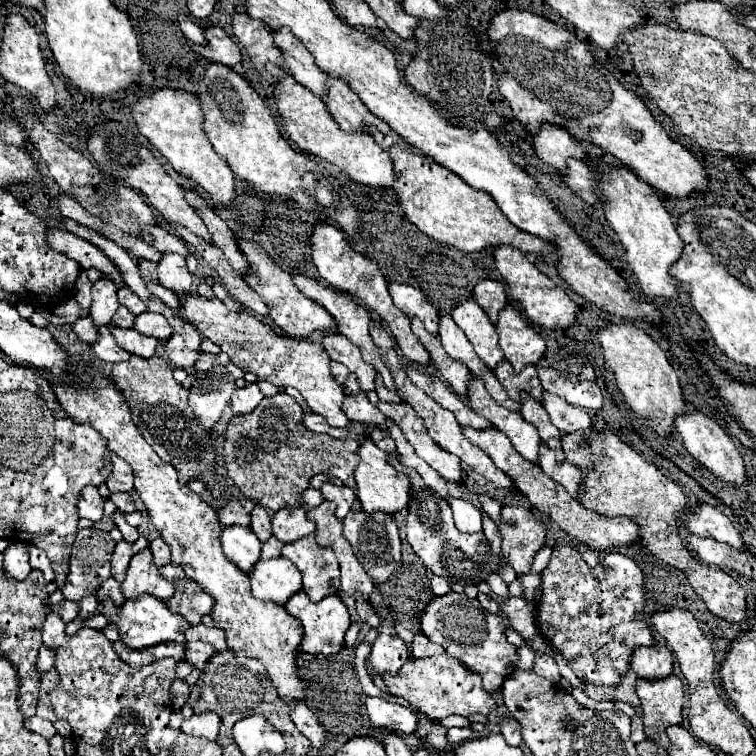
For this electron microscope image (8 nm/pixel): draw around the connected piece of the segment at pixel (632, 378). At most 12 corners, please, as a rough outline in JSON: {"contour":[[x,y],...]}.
{"contour":[[633,324],[597,332],[633,412],[665,436],[685,410],[677,372]]}

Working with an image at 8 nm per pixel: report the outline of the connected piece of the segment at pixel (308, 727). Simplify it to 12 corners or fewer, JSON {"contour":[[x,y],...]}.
{"contour":[[295,700],[291,720],[313,746],[323,746],[327,734],[305,700]]}

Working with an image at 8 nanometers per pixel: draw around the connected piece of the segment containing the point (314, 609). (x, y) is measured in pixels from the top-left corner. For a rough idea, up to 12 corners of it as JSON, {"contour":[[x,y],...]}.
{"contour":[[297,592],[285,610],[299,618],[301,652],[337,654],[351,624],[337,594],[311,602]]}

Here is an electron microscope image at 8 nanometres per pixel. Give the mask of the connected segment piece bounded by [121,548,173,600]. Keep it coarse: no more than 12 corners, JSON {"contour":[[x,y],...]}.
{"contour":[[151,550],[129,562],[121,582],[125,598],[173,596],[173,586],[159,574]]}

